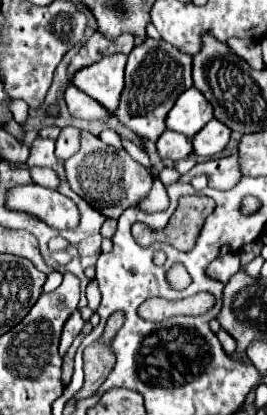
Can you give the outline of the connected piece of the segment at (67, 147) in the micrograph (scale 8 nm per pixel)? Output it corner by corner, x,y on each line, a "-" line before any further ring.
73,126
61,128
61,134
59,134
57,144
55,144
55,156
61,162
65,162
65,160
69,160
69,156
73,156
77,152
79,146
81,146
81,132

